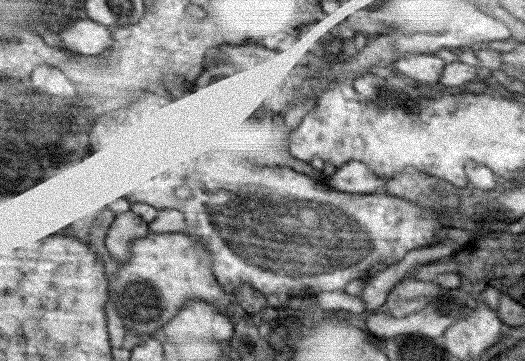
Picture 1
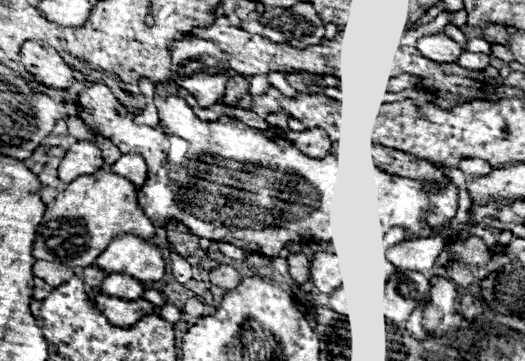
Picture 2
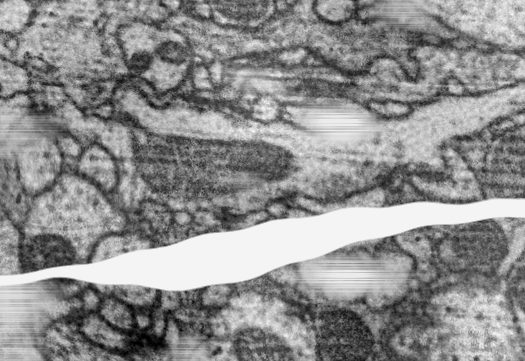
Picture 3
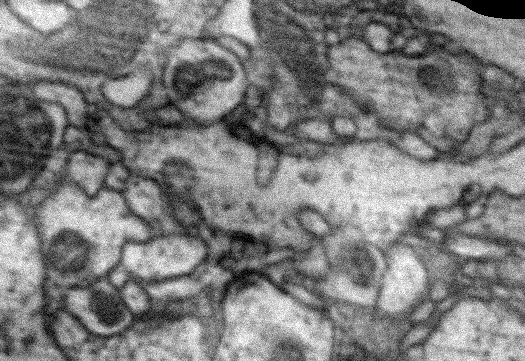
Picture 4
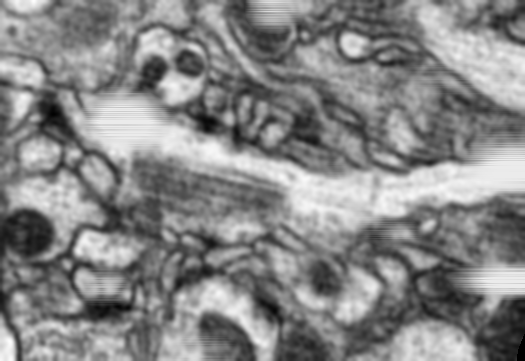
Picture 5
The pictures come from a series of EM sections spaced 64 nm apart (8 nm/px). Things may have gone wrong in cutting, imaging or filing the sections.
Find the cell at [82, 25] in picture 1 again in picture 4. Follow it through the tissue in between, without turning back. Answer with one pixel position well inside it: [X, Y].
[45, 16]

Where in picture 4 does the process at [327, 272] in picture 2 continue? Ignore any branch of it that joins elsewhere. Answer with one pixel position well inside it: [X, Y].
[314, 264]

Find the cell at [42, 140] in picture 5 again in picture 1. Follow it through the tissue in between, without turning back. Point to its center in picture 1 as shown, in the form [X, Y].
[128, 228]

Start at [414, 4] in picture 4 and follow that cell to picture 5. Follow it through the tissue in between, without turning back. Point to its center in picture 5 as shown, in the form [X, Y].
[524, 81]

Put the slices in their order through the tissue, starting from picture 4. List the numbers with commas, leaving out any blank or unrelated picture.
4, 5, 3, 2, 1

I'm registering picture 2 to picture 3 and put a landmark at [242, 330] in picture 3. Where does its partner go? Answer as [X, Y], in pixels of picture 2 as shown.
[246, 315]

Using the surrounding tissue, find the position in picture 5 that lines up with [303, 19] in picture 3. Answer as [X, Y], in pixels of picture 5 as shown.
[324, 50]

